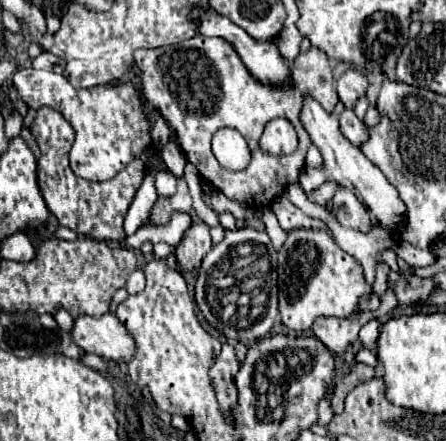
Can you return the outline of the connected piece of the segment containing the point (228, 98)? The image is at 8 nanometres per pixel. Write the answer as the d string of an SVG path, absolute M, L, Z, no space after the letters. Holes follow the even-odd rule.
M195 34L191 40L175 46L137 50L135 64L141 70L145 100L151 102L161 112L165 122L175 128L179 146L183 148L187 160L199 170L201 178L221 190L227 198L251 208L273 204L289 184L299 182L299 174L305 168L305 154L311 146L311 138L299 120L303 100L311 96L327 112L333 112L339 102L327 54L319 48L311 48L295 58L289 70L289 80L283 86L255 80L227 40L205 38L201 34ZM273 118L287 118L299 134L299 148L291 156L269 156L259 148L259 136L263 134L265 124ZM219 128L239 130L239 134L247 140L251 148L251 162L245 170L227 170L213 156L211 138Z

